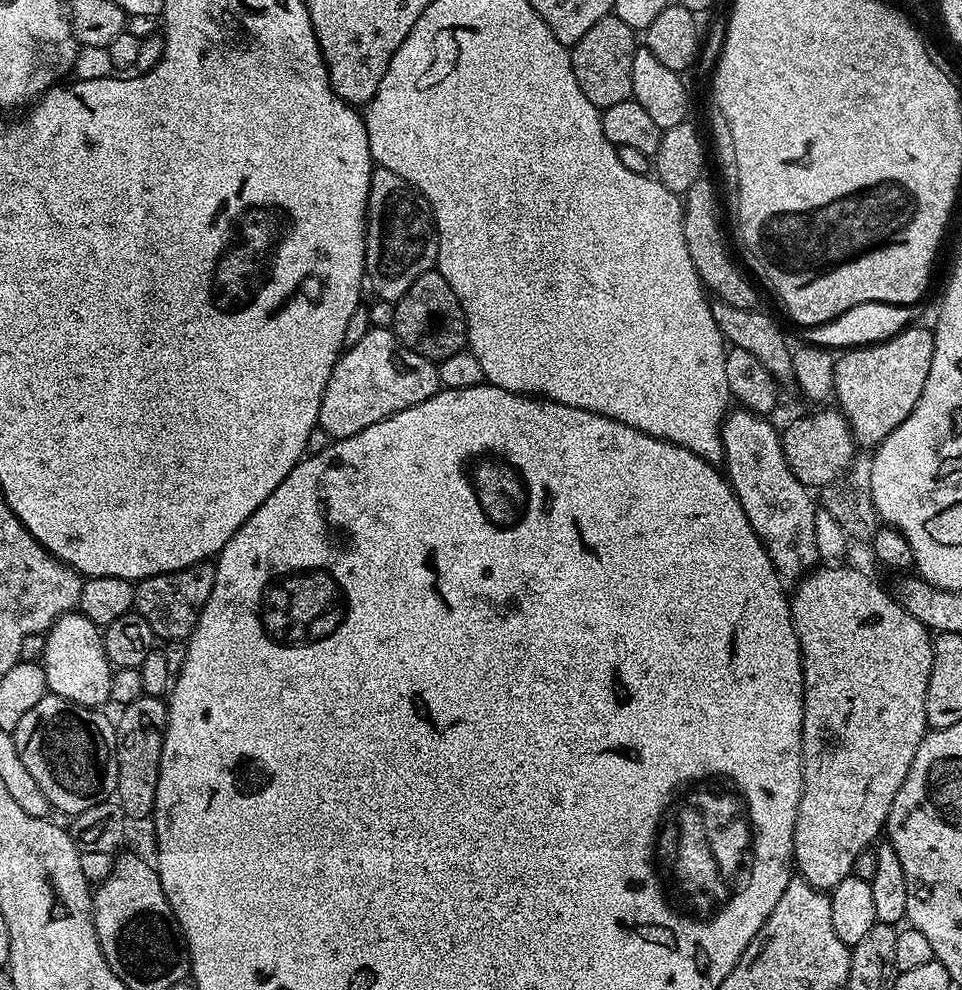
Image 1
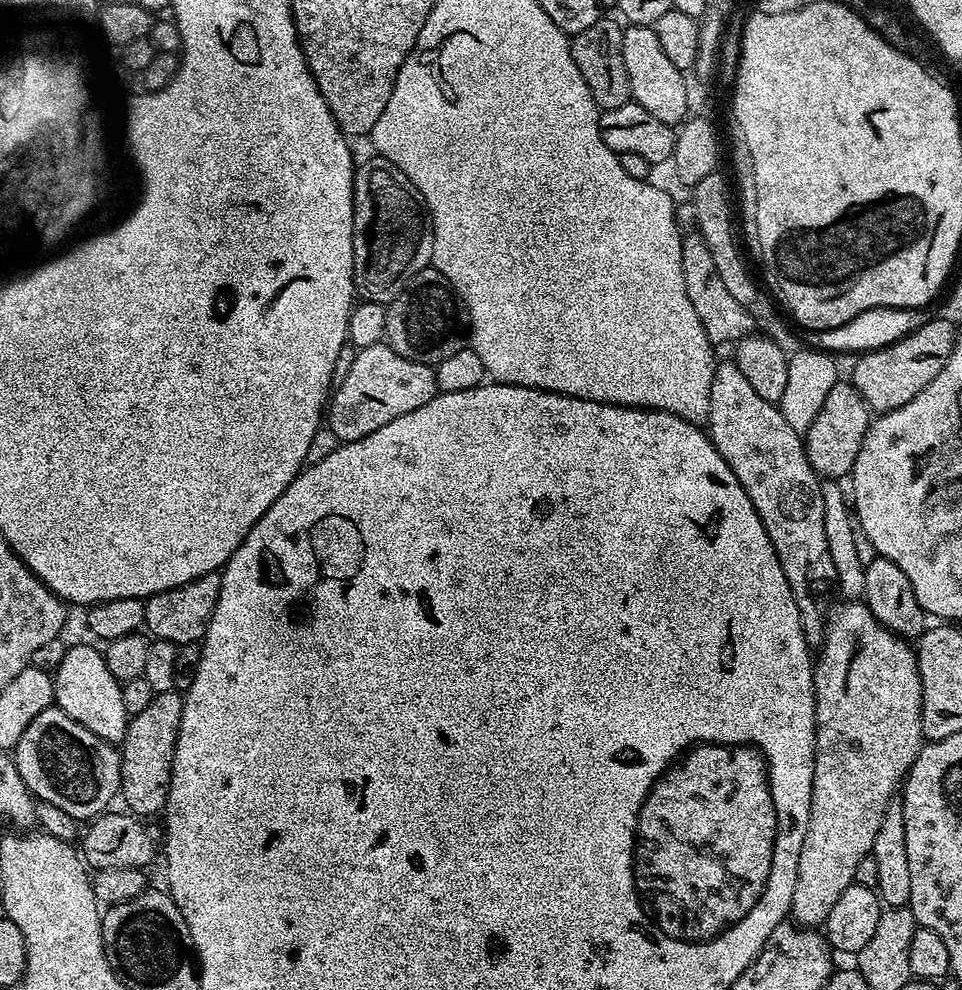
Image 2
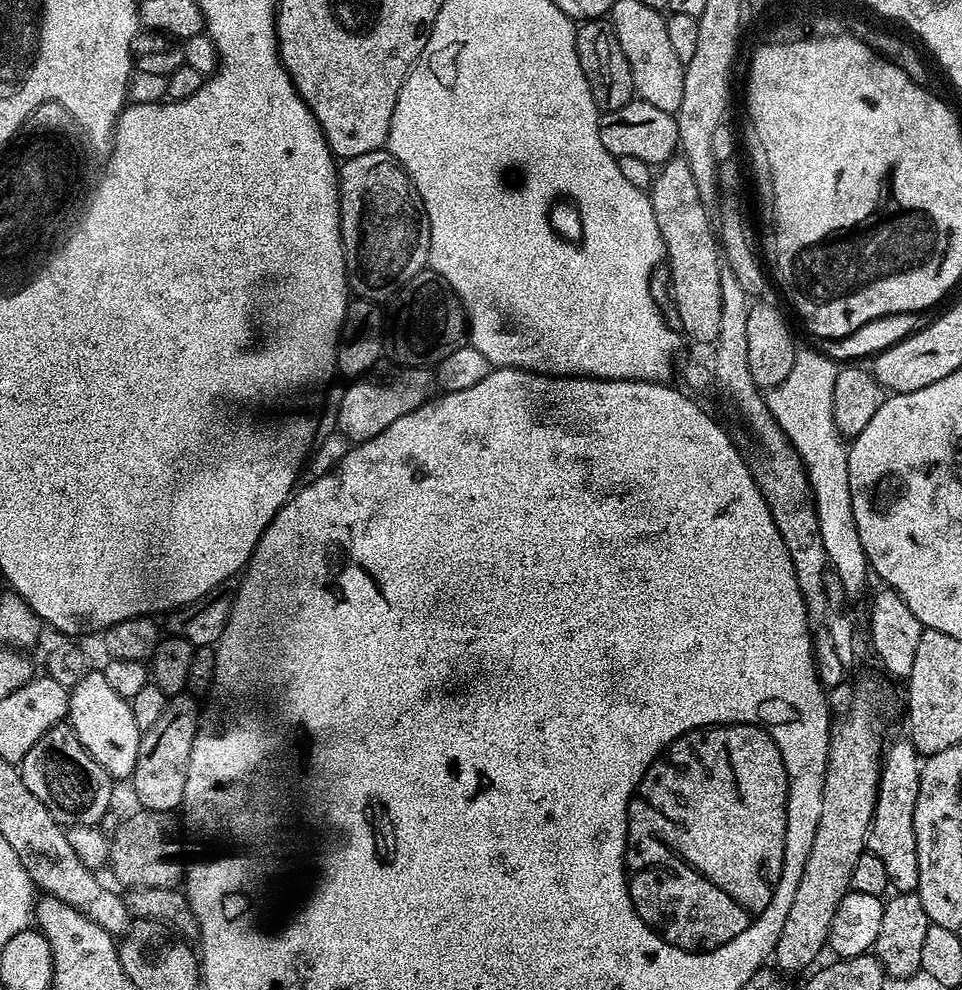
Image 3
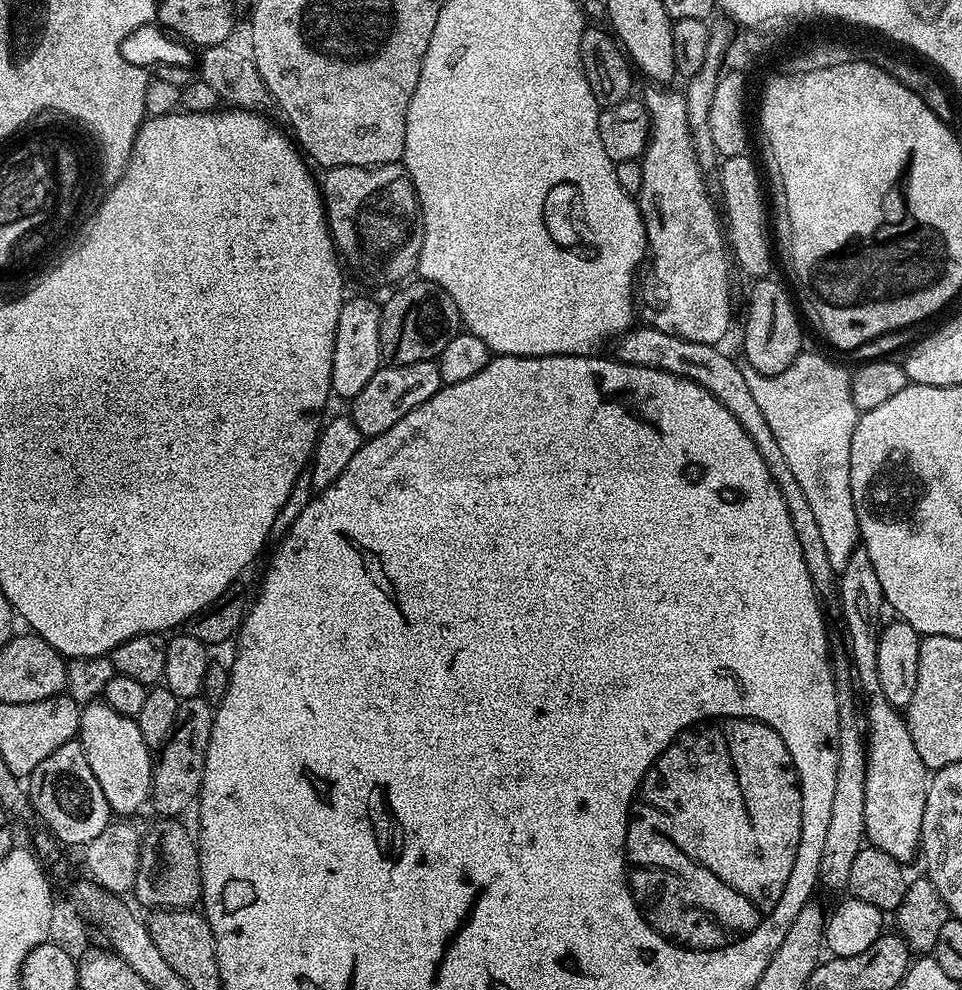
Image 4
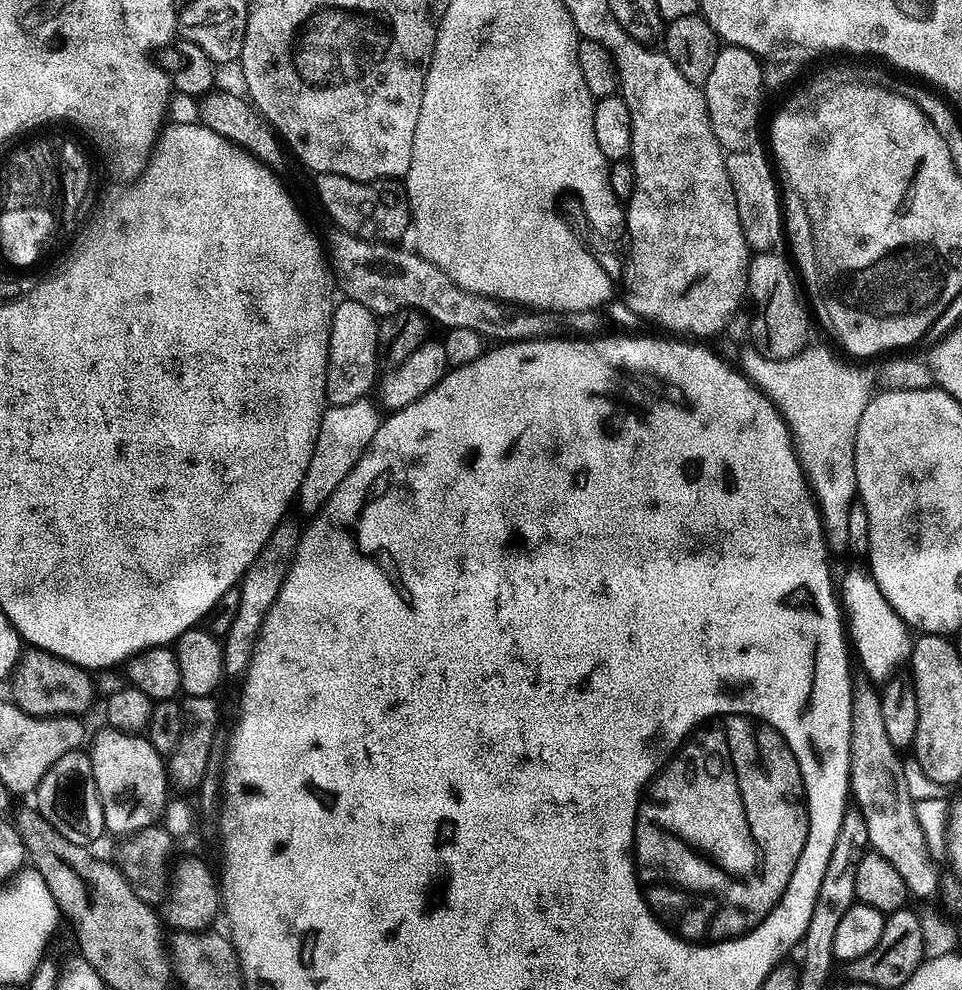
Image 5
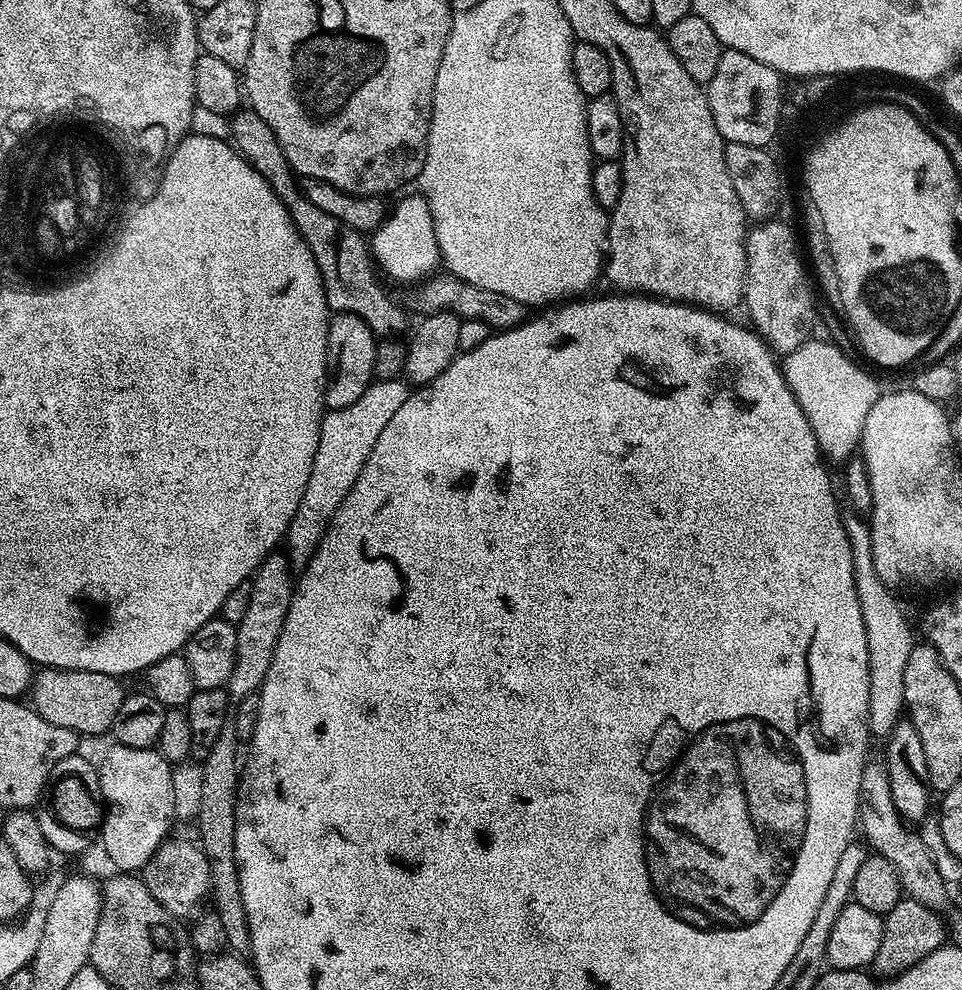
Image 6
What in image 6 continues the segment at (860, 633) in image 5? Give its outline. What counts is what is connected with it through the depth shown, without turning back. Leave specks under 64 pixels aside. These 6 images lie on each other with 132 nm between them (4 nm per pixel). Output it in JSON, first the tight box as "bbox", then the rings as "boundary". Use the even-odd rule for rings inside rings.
{"bbox":[840,503,914,738],"boundary":[[[845,503],[840,509],[842,526],[850,538],[850,558],[854,560],[854,586],[858,590],[858,602],[862,606],[862,622],[866,626],[866,646],[870,654],[870,706],[868,730],[873,737],[887,738],[894,726],[905,715],[906,662],[914,637],[908,630],[904,612],[896,601],[897,593],[878,578],[874,570],[874,546],[869,521],[854,506]]]}

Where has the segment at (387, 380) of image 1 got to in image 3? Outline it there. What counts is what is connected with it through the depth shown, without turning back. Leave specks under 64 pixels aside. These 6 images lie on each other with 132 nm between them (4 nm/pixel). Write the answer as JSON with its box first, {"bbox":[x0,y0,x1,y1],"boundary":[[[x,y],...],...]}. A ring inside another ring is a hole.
{"bbox":[335,366,434,442],"boundary":[[[400,366],[397,367],[396,377],[389,384],[383,384],[380,380],[368,380],[372,378],[356,378],[344,392],[340,400],[340,409],[336,412],[335,427],[343,434],[349,442],[369,440],[390,422],[402,418],[402,414],[410,414],[410,410],[418,410],[433,395],[434,376],[424,366]]]}

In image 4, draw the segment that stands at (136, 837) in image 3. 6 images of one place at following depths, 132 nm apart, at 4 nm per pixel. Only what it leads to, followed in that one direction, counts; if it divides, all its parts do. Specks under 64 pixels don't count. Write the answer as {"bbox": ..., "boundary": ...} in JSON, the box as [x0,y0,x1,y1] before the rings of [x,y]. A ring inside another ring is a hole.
{"bbox":[132,818,200,910],"boundary":[[[164,818],[156,823],[154,832],[143,835],[132,894],[148,910],[191,909],[195,905],[192,903],[197,903],[200,897],[200,856],[197,843],[175,819]]]}

